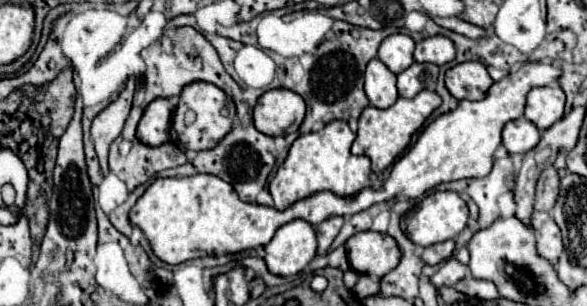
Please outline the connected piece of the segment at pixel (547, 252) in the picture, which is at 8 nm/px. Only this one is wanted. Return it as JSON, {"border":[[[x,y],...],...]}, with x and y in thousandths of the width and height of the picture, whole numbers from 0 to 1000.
{"border":[[[934,716],[917,755],[913,807],[917,807],[917,833],[923,833],[927,846],[937,846],[937,859],[944,866],[951,859],[951,840],[957,827],[957,775],[944,716]]]}

